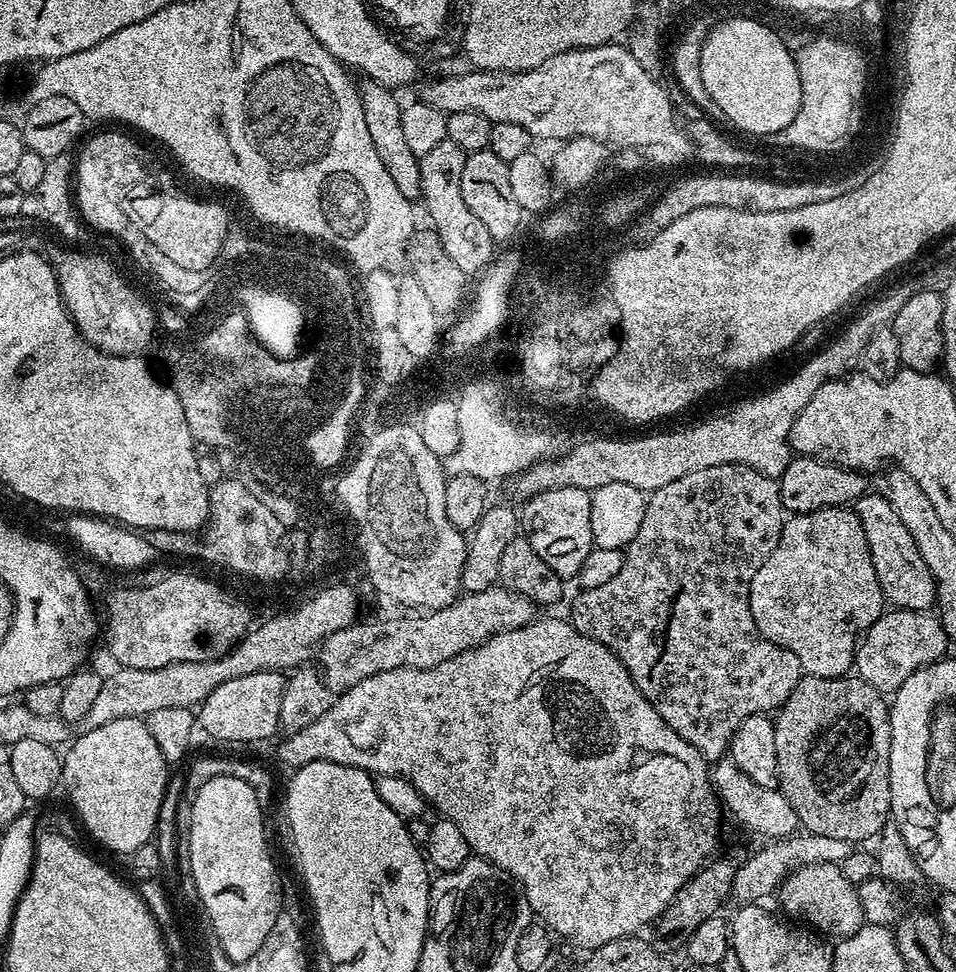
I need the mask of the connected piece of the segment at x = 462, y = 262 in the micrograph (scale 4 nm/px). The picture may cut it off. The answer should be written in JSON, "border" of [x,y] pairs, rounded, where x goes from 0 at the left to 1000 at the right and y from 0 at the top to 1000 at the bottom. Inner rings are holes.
{"border":[[[463,144],[450,154],[450,158],[439,162],[439,200],[441,211],[448,217],[451,234],[462,247],[472,269],[486,282],[498,282],[506,277],[517,262],[517,248],[513,237],[504,233],[497,220],[492,220],[492,212],[483,205],[483,171],[487,157],[475,146]]]}

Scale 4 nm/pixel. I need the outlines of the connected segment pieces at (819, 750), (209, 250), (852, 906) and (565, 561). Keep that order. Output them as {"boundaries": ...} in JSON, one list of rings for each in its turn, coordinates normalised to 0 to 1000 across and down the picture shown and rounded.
{"boundaries":[[[[894,693],[860,698],[859,695],[838,694],[835,706],[822,718],[822,722],[810,737],[810,763],[814,775],[814,800],[816,801],[816,816],[831,829],[831,837],[835,837],[837,852],[842,857],[860,859],[865,862],[877,862],[890,870],[899,864],[908,864],[921,860],[925,849],[930,847],[933,826],[931,825],[931,739],[929,730],[931,724],[926,713],[921,712],[910,702],[900,699]]],[[[142,195],[130,207],[130,219],[134,227],[143,235],[154,247],[178,270],[186,270],[200,278],[211,278],[225,263],[234,242],[234,222],[230,214],[214,213],[212,210],[201,210],[194,206],[172,205],[167,202],[155,203],[151,197]]],[[[878,888],[843,890],[837,894],[831,894],[829,897],[821,902],[819,909],[816,910],[814,915],[815,922],[817,932],[826,941],[834,942],[834,948],[840,949],[846,956],[853,957],[866,965],[889,963],[906,950],[902,928],[900,927],[899,913],[891,909],[889,903],[885,903],[885,899],[881,899]]],[[[588,500],[555,510],[546,523],[546,549],[575,581],[575,586],[588,595],[606,594],[613,570],[621,563],[617,545],[618,505],[614,502]]]]}

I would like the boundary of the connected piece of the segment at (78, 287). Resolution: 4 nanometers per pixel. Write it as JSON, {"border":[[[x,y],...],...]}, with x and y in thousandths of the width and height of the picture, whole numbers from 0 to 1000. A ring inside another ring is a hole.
{"border":[[[59,255],[54,263],[52,262],[52,271],[63,295],[63,306],[67,309],[67,315],[91,354],[95,354],[112,366],[141,366],[138,358],[151,358],[151,354],[159,350],[159,325],[155,325],[158,317],[146,317],[149,309],[142,309],[142,303],[138,305],[142,296],[130,289],[131,281],[124,275],[117,280],[121,272],[116,266],[99,263],[96,259],[70,259],[67,255]]]}

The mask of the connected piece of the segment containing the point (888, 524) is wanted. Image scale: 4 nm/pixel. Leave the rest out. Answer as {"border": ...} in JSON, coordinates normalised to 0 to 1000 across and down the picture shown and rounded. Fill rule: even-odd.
{"border":[[[905,508],[895,515],[893,526],[906,545],[906,558],[912,567],[914,586],[918,591],[926,618],[937,626],[953,626],[955,630],[974,627],[980,620],[979,599],[957,561],[956,553],[936,528],[925,508]]]}

